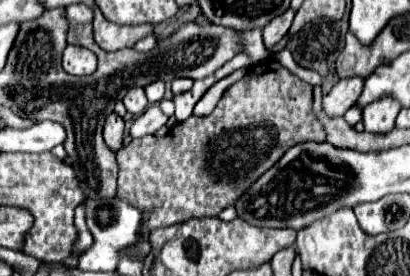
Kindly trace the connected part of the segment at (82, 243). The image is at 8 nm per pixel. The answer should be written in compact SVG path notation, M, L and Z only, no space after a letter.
M76 208L76 218L74 218L74 224L76 224L76 230L78 230L78 238L76 238L76 242L74 242L76 254L84 252L84 250L90 248L90 244L92 244L90 230L86 228L86 222L84 222L82 218L84 218L84 210L82 210L82 208Z

